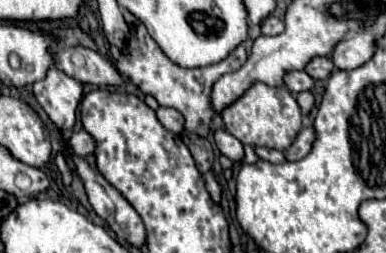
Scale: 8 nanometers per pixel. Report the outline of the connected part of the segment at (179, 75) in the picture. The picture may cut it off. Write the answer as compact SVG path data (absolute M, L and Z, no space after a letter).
M139 24L133 34L127 40L127 46L123 48L121 58L117 60L117 70L131 80L143 94L155 96L159 106L175 108L185 116L185 130L195 132L199 136L209 136L211 130L211 116L213 116L213 106L211 106L211 90L213 84L227 72L239 70L247 60L245 46L239 44L225 60L203 66L203 68L181 68L179 64L171 62L159 48L159 44L149 36L147 28Z

